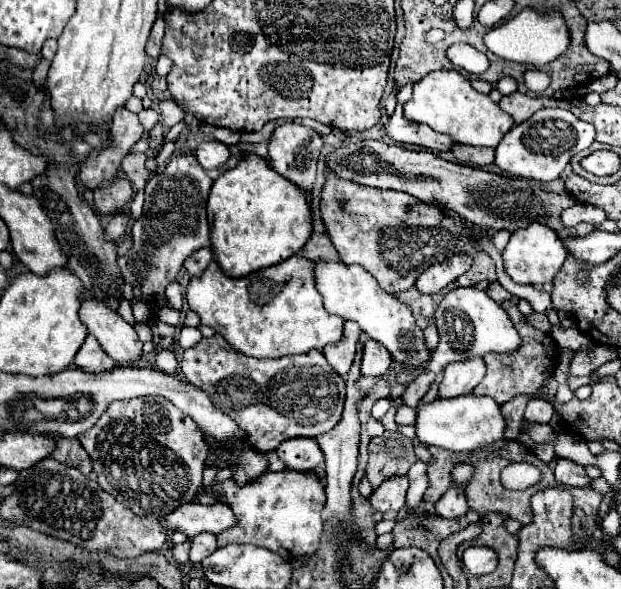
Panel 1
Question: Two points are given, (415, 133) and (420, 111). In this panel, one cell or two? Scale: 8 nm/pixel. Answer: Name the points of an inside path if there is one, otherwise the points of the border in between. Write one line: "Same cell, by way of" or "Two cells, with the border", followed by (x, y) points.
Two cells, with the border (414, 83), (413, 95), (403, 106), (404, 117), (409, 119), (409, 122), (426, 124), (437, 132), (448, 134), (458, 143)

